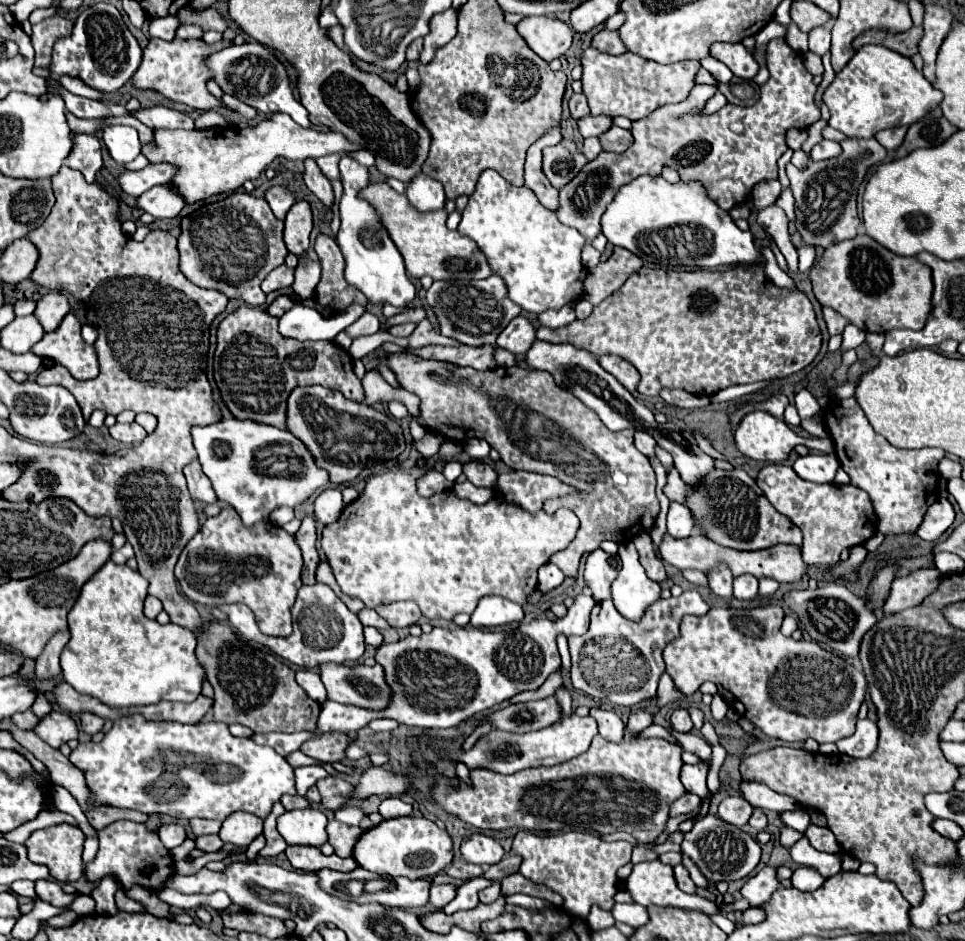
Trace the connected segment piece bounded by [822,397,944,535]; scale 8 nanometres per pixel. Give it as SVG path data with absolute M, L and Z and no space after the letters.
M830 397L828 405L822 409L822 423L834 441L834 451L842 469L850 475L850 485L864 489L870 495L878 517L878 531L882 535L914 535L926 509L938 499L938 463L944 457L944 451L898 449L890 445L872 429L856 397Z

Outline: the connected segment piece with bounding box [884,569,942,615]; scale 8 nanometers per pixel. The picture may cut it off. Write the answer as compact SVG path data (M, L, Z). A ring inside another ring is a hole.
M918 569L902 579L896 579L892 583L890 595L884 603L884 613L898 613L906 607L916 607L928 591L932 591L934 587L938 587L938 579L940 579L940 571L938 569Z

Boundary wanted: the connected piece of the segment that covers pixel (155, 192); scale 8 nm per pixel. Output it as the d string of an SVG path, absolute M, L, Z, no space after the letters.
M158 185L142 193L136 199L134 209L150 213L158 219L174 219L184 209L184 201L182 197L178 197L178 193L170 185Z

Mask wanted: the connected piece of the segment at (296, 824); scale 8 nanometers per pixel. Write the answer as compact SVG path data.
M316 807L294 809L278 817L278 833L288 845L320 847L328 841L326 821L326 815Z

